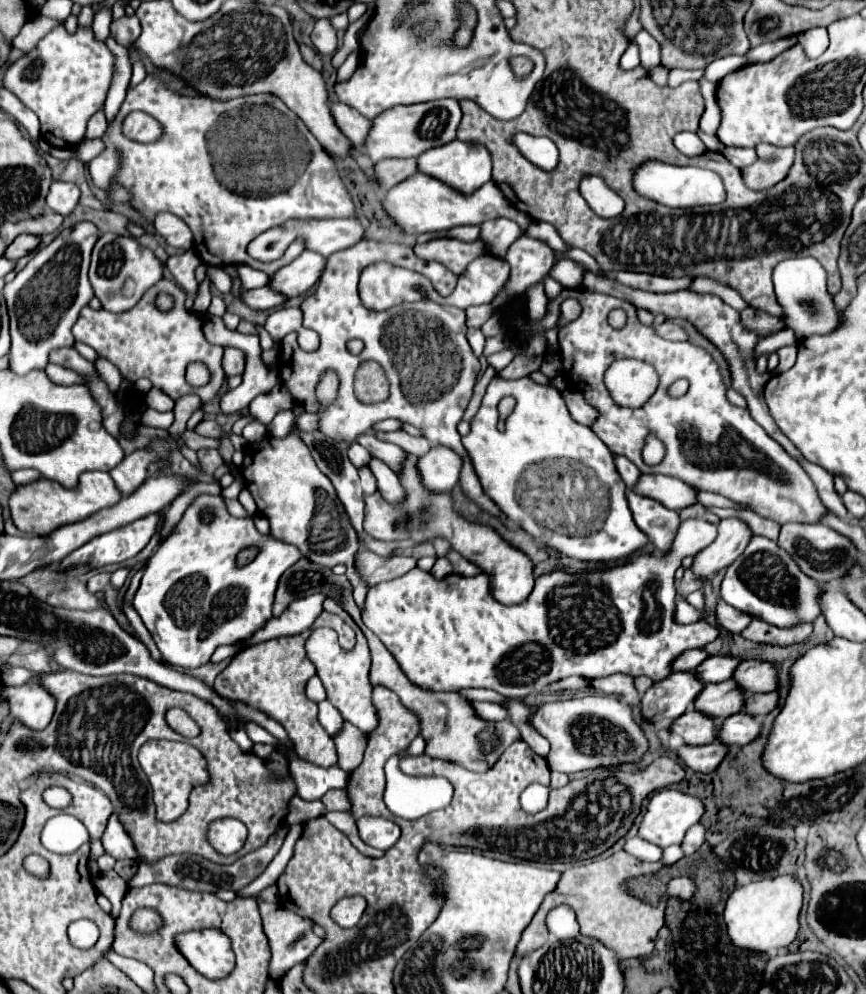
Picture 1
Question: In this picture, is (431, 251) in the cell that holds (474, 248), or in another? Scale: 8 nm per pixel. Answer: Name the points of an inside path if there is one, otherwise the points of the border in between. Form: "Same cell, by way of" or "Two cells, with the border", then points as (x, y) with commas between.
Same cell, by way of (462, 259), (442, 251)

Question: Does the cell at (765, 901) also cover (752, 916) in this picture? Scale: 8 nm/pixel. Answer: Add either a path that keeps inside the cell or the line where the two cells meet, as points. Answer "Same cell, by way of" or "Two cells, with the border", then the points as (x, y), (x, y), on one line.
Same cell, by way of (755, 907)

